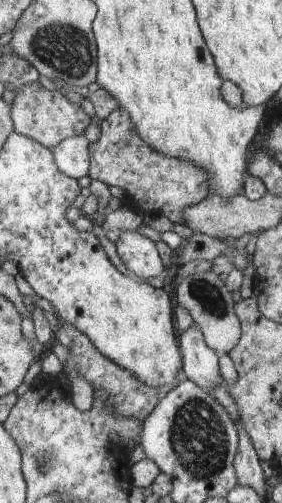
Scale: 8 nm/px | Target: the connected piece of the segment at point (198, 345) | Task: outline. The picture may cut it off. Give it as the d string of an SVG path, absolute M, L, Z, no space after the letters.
M192 324L181 335L180 348L186 379L194 381L199 387L209 392L218 389L225 382L220 375L220 365L218 365L220 354L208 347L200 324Z

